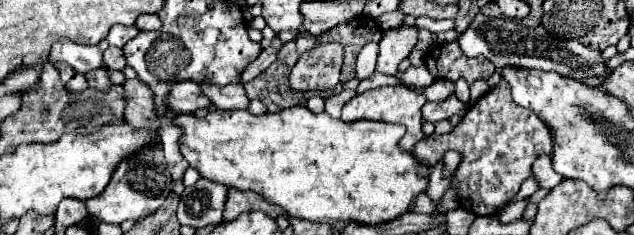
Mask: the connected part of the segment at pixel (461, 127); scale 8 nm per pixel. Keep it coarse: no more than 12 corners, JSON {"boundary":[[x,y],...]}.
{"boundary":[[507,82],[483,94],[449,134],[413,146],[435,166],[461,154],[451,188],[491,216],[511,200],[549,128]]}

